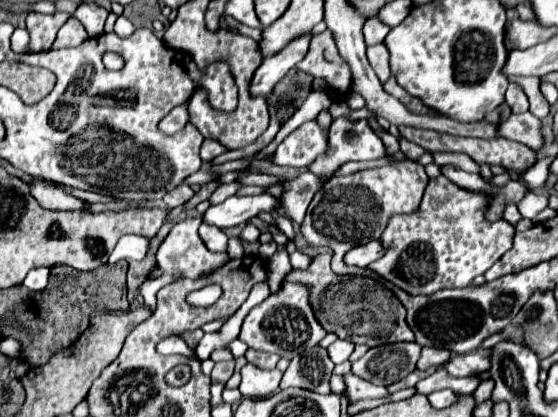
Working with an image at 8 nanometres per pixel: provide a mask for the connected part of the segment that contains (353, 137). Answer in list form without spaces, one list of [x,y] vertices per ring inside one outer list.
[[[338,117],[330,125],[328,133],[328,155],[320,155],[308,167],[310,173],[326,183],[336,169],[348,161],[370,161],[384,155],[384,145],[378,135],[370,129],[368,121],[352,121],[348,117]]]

